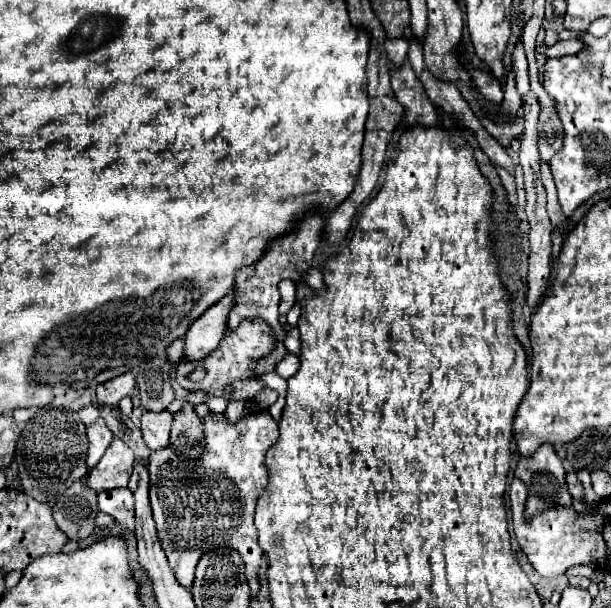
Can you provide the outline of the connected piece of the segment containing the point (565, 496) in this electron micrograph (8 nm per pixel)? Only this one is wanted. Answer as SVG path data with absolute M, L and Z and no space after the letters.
M542 444L532 458L520 458L514 474L518 480L522 480L528 486L528 500L526 500L526 508L524 508L526 518L534 518L538 512L544 512L548 508L572 506L572 496L570 496L568 484L566 484L566 470L562 466L562 460L558 458L558 454L554 452L554 448L550 444Z

